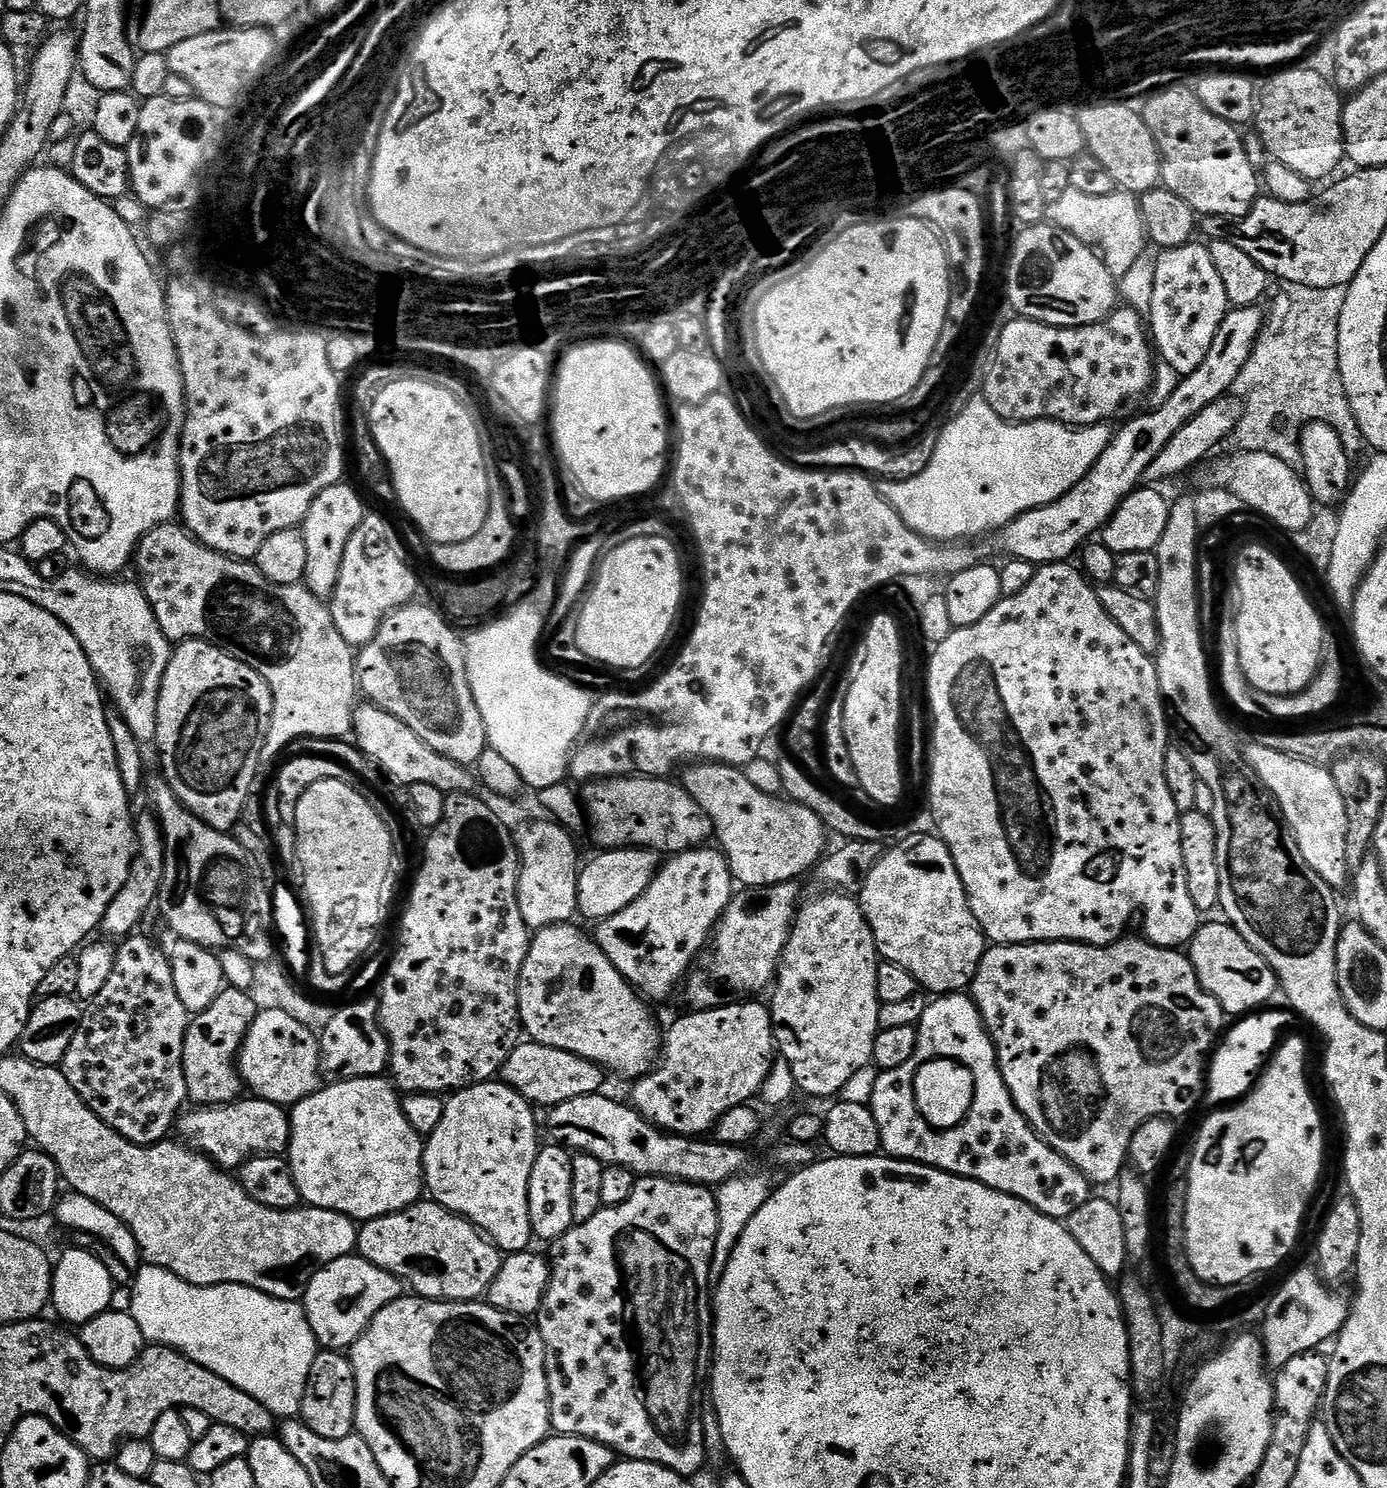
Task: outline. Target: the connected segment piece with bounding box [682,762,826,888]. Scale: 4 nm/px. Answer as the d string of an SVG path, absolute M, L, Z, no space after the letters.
M696 762L693 763L687 771L688 770L689 772L682 777L684 789L688 791L690 798L694 798L694 802L698 802L698 806L702 806L702 810L710 818L710 822L712 823L714 829L715 839L717 841L720 839L720 844L718 843L719 851L723 852L725 860L728 861L728 868L732 871L733 877L735 877L739 883L741 880L741 885L743 885L744 888L761 888L762 886L770 886L771 884L781 884L787 880L796 880L797 878L800 878L800 875L802 875L803 872L808 872L811 868L813 871L813 869L819 865L826 852L826 847L824 848L824 836L826 837L826 829L823 822L820 821L820 816L818 814L814 814L814 810L810 810L806 806L802 806L801 804L797 804L795 802L783 802L784 804L779 804L779 802L776 801L779 799L777 799L775 795L763 792L758 788L758 786L754 786L751 775L749 775L747 771L738 768L731 768L729 764Z

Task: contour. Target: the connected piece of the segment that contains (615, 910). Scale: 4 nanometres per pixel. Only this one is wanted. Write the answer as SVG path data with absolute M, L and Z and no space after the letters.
M617 848L604 850L588 865L579 869L580 893L576 903L579 915L591 922L599 922L626 910L632 902L642 898L658 871L657 853L647 848Z

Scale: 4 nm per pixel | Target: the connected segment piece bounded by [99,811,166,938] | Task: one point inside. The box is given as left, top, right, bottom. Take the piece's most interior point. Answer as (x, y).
(140, 892)

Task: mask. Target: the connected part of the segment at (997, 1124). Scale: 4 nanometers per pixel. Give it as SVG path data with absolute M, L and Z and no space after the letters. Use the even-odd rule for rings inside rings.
M944 994L933 999L922 1014L916 1033L918 1046L914 1050L914 1058L910 1058L906 1066L898 1066L898 1070L880 1072L876 1077L870 1107L874 1114L874 1122L878 1122L880 1147L887 1155L897 1160L911 1160L913 1164L927 1164L929 1168L937 1168L955 1176L965 1176L967 1180L977 1180L980 1184L1010 1194L1034 1206L1042 1214L1053 1216L1059 1221L1074 1214L1074 1210L1078 1210L1082 1202L1090 1199L1090 1182L1087 1178L1069 1160L1062 1158L1062 1154L1058 1154L1045 1140L1040 1139L1028 1123L1028 1119L1016 1109L1010 1090L1000 1073L1000 1066L996 1062L996 1048L992 1044L992 1037L988 1035L984 1019L980 1017L980 1011L977 1010L971 995ZM934 1058L952 1059L961 1063L970 1070L976 1083L974 1106L971 1106L970 1114L966 1114L963 1120L943 1130L937 1130L921 1119L914 1092L915 1069L924 1064L925 1060Z

